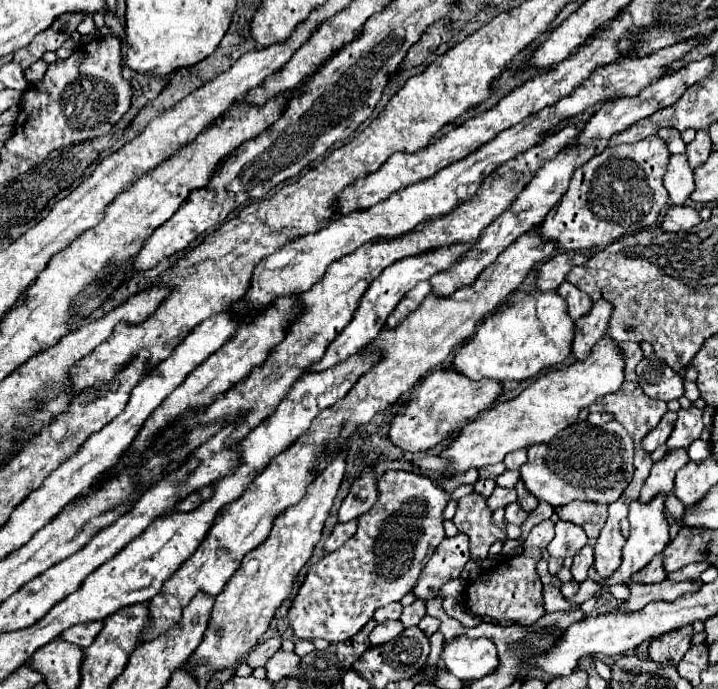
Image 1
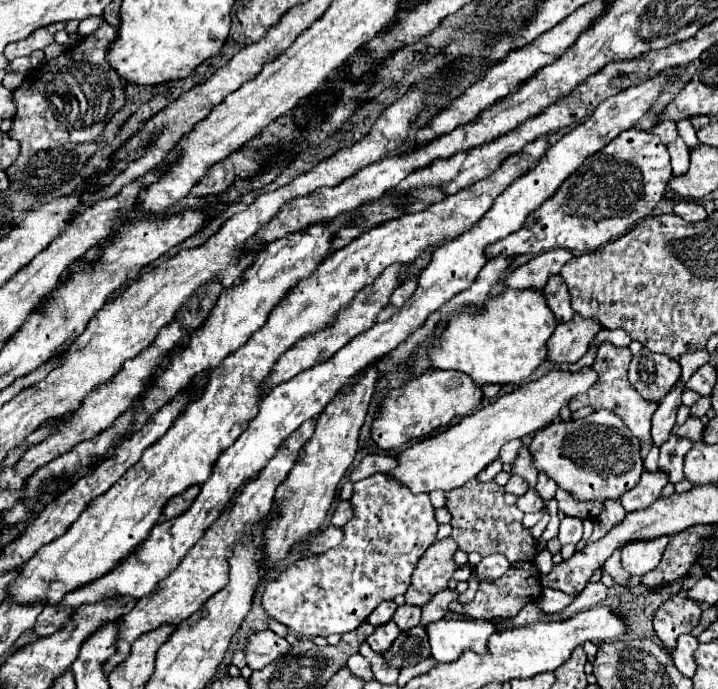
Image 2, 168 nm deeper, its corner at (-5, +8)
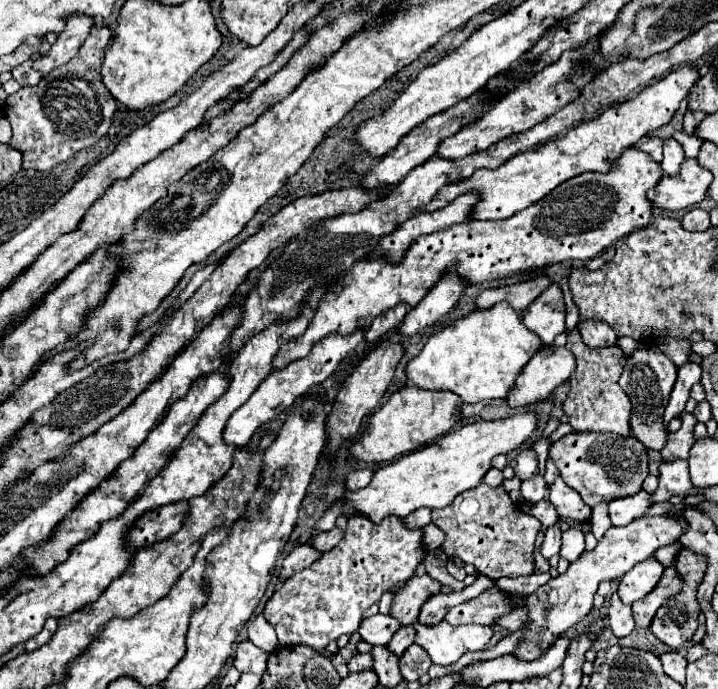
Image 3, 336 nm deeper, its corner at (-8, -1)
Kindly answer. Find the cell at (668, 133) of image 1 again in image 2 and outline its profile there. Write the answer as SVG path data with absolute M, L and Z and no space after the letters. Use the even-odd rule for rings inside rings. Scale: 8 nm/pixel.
M672 120L660 122L658 126L652 128L652 132L658 134L664 144L670 144L670 142L674 142L678 138L678 128L676 128L676 122L672 122Z

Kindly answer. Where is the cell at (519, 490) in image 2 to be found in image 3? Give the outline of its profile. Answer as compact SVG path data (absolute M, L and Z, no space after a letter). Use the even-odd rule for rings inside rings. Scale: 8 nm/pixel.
M535 475L533 479L527 479L521 483L521 495L523 499L531 501L531 503L537 503L545 497L545 491L547 491L547 483L543 479L543 475Z

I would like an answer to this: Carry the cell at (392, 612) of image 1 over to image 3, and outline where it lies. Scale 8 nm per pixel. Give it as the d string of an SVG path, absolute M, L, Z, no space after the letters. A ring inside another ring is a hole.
M373 615L373 617L367 617L361 621L361 627L359 627L359 635L363 641L371 643L371 645L387 645L389 639L395 635L395 631L399 629L401 625L397 623L397 619L393 619L391 615Z

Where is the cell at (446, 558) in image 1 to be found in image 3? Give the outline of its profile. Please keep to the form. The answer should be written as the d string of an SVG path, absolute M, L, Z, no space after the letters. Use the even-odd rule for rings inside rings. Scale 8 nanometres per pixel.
M419 573L413 579L409 579L409 583L405 583L405 587L401 587L401 591L397 591L393 595L393 603L391 603L391 613L401 625L411 625L417 621L419 609L421 605L433 595L441 591L441 583L431 579L427 573Z

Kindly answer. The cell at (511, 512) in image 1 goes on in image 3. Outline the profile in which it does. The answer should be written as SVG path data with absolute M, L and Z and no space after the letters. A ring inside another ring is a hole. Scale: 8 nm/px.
M543 499L543 501L535 503L535 507L531 509L531 515L533 515L533 517L537 517L545 527L555 525L555 523L557 523L557 519L559 519L559 515L557 515L555 507L553 507L547 499Z

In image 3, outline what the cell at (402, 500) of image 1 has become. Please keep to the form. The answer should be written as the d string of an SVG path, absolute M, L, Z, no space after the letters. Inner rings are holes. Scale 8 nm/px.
M353 515L347 523L347 531L341 543L329 553L321 555L321 559L317 559L311 567L287 579L281 589L275 591L273 597L267 601L263 615L277 631L279 643L286 647L303 643L307 647L313 647L315 651L323 651L327 643L335 641L339 635L355 633L363 619L363 611L377 603L385 591L395 593L397 587L401 587L407 579L413 577L417 565L423 563L425 551L421 547L421 535L421 529L405 529L399 517L387 517L379 525L375 525L363 515Z

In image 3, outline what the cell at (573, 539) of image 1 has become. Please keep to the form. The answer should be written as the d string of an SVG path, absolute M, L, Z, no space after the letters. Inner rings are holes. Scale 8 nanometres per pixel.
M571 527L571 529L563 531L559 555L571 563L571 561L575 561L583 551L585 551L585 539L583 539L583 533L581 533L577 527Z

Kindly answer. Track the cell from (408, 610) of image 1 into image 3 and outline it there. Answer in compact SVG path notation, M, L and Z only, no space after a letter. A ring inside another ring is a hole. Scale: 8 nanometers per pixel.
M407 625L407 627L401 627L401 629L393 635L393 639L389 641L387 649L393 651L393 655L401 657L403 651L405 651L409 645L413 645L413 641L415 641L415 631L413 631L411 625Z

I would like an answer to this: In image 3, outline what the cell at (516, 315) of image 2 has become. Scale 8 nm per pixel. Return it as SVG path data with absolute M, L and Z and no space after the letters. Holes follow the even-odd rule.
M497 303L495 307L473 311L455 325L431 335L423 351L407 363L405 373L411 385L427 391L451 391L465 403L503 399L513 387L517 373L541 345L541 339L523 325L515 309L507 303Z

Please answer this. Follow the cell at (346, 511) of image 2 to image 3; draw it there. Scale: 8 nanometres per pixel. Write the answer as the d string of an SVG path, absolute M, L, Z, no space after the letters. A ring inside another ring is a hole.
M335 527L335 529L327 531L327 533L319 533L317 537L313 537L311 539L311 547L321 551L321 553L325 553L325 551L331 551L341 541L341 537L343 537L343 533Z

